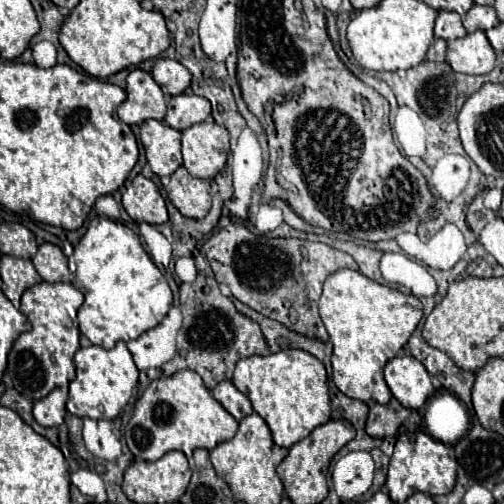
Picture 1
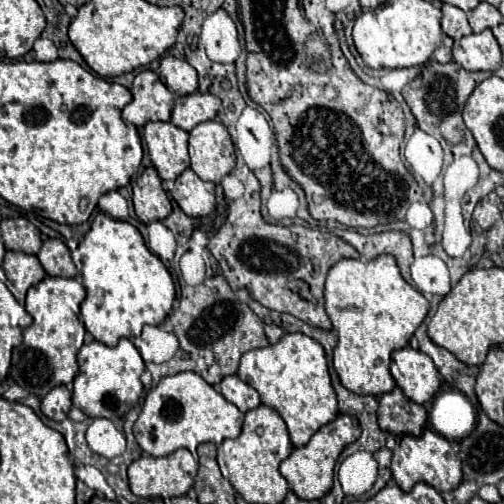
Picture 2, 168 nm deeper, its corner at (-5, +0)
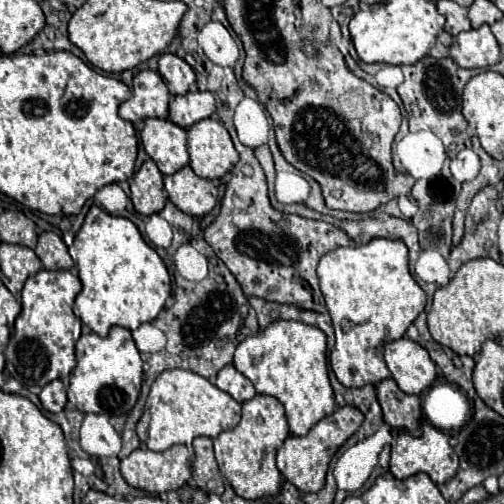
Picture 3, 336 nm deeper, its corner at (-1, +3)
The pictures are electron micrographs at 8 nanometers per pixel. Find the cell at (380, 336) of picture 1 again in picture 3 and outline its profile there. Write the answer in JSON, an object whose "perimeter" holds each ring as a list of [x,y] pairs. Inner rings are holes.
{"perimeter":[[[372,239],[364,245],[356,247],[338,247],[322,255],[318,263],[318,279],[320,289],[330,311],[334,331],[336,331],[336,345],[330,353],[330,365],[334,375],[344,387],[364,387],[364,385],[378,385],[382,379],[390,377],[390,371],[384,363],[382,349],[386,343],[400,339],[406,329],[414,323],[414,319],[426,307],[426,293],[416,283],[408,269],[408,247],[402,239]]]}

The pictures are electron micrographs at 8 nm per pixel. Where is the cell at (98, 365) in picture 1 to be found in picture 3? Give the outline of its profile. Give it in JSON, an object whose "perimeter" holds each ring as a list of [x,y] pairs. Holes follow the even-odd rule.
{"perimeter":[[[112,327],[106,337],[96,333],[82,335],[76,343],[78,365],[70,373],[68,401],[82,413],[126,415],[138,401],[142,385],[142,359],[134,347],[132,333],[124,327]]]}

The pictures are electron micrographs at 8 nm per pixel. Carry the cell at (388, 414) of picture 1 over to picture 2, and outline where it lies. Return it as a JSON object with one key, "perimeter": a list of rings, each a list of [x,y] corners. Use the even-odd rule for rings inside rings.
{"perimeter":[[[394,388],[388,394],[380,396],[378,406],[378,424],[390,434],[422,434],[428,422],[424,406],[408,400],[400,388]]]}

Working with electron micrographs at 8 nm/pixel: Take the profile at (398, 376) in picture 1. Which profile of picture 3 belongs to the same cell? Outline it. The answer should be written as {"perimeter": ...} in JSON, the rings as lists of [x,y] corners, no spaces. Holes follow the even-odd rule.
{"perimeter":[[[406,335],[386,343],[384,359],[398,387],[406,393],[420,395],[436,379],[436,365],[428,351]]]}

